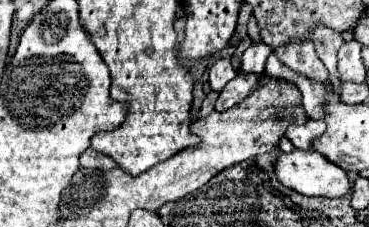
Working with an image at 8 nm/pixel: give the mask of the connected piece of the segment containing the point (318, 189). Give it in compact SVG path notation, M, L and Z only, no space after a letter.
M294 149L292 153L282 153L280 159L276 161L276 177L290 189L308 195L308 197L344 197L352 185L348 179L348 173L340 169L338 165L330 163L326 157L316 153L314 149L310 151L300 151Z

